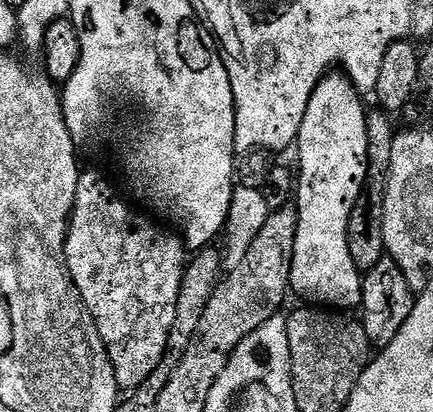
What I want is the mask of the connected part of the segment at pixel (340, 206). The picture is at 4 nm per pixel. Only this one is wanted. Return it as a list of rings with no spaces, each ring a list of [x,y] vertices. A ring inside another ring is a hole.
[[[329,74],[321,78],[312,92],[310,106],[302,118],[298,149],[298,187],[294,193],[298,205],[298,234],[294,238],[291,291],[301,296],[301,301],[329,310],[356,310],[364,303],[364,281],[350,254],[348,223],[358,202],[364,183],[368,180],[368,112],[361,93],[347,75]]]

